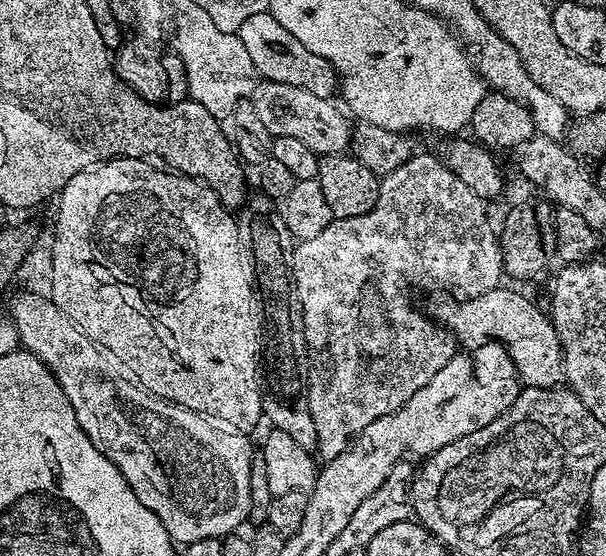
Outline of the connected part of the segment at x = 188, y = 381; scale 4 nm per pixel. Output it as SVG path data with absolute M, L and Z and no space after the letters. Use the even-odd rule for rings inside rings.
M115 157L72 177L61 189L55 204L57 226L53 229L53 266L49 269L49 289L47 288L48 296L53 298L55 307L59 307L59 311L63 311L63 315L67 315L67 319L78 325L95 344L108 351L114 362L124 366L137 384L149 393L201 413L222 426L252 434L253 428L263 421L259 372L263 318L253 284L253 268L243 251L243 243L239 243L237 218L222 205L215 191L211 191L208 185L195 177L186 177L184 173L158 167L148 160Z

